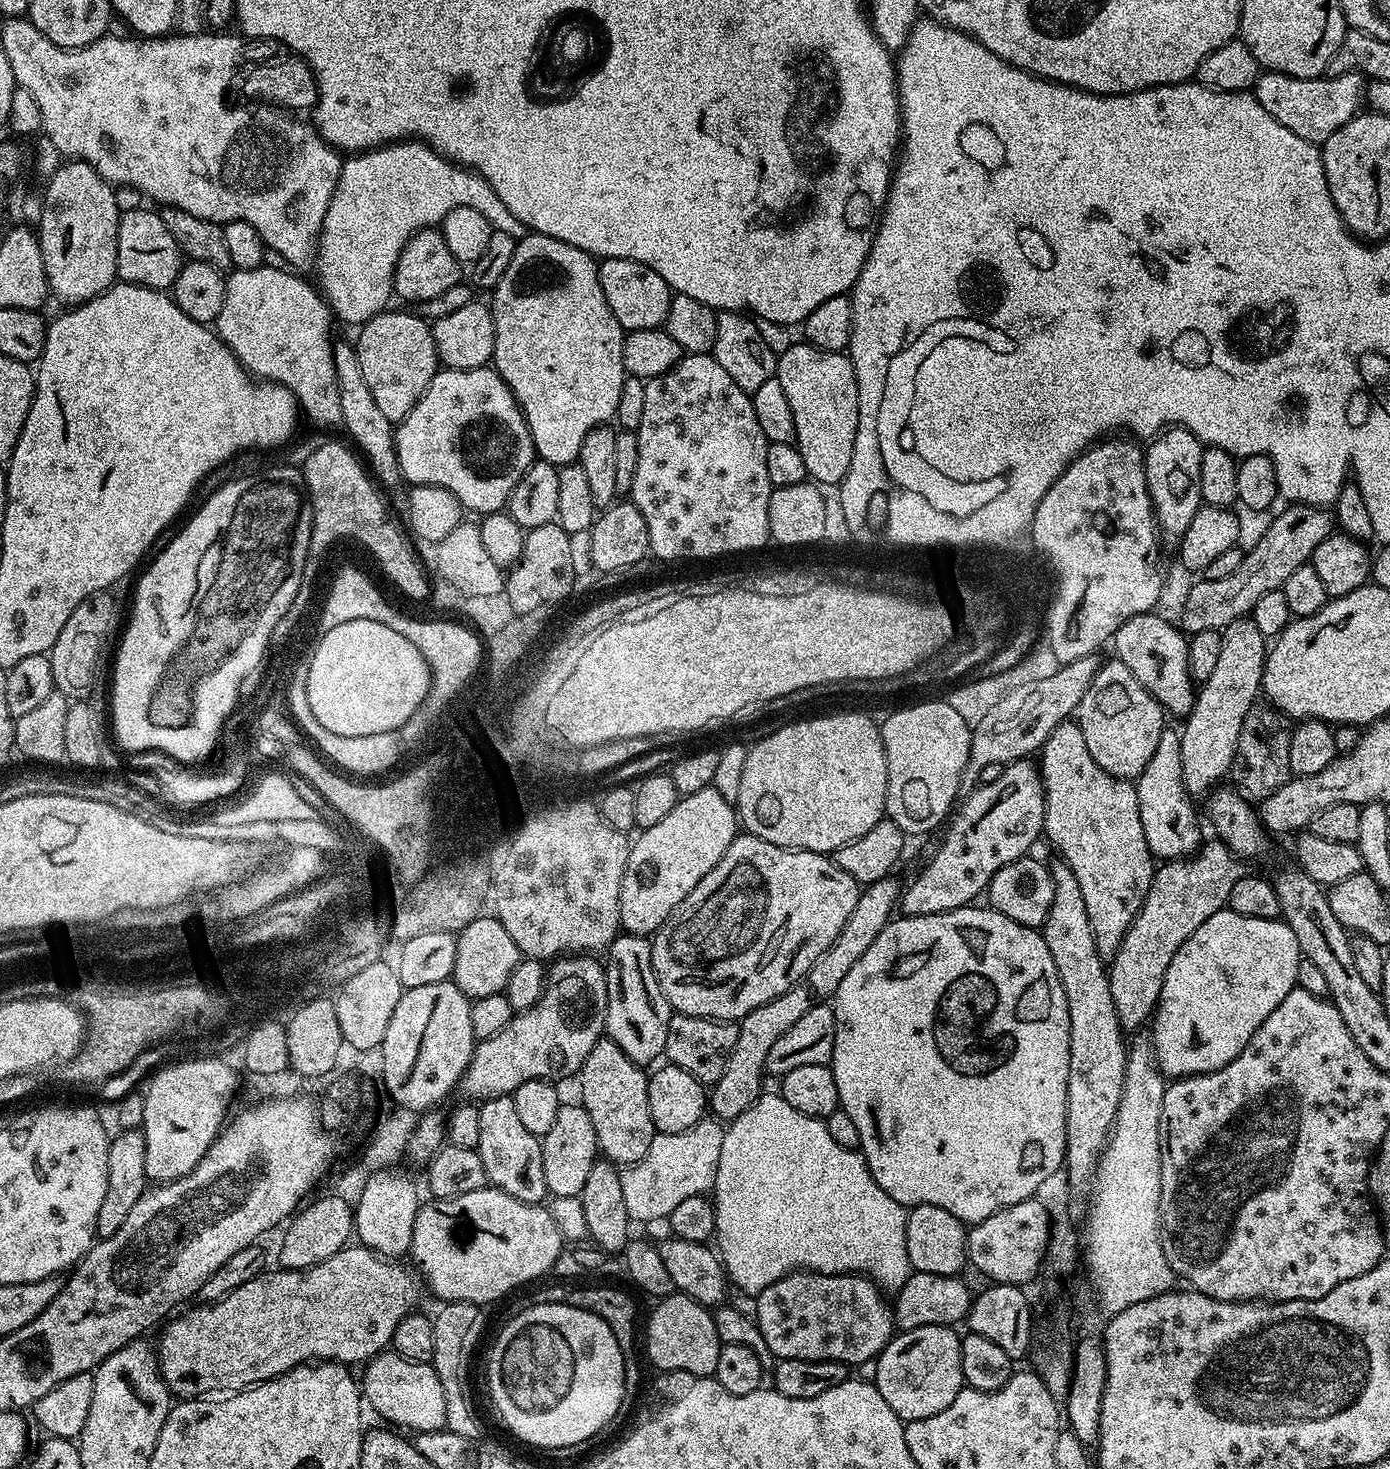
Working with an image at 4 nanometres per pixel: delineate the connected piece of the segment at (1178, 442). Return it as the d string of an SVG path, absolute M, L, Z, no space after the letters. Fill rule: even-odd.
M1169 426L1151 441L1144 452L1144 473L1159 531L1173 538L1183 536L1186 526L1202 506L1200 498L1200 463L1205 445L1190 429Z

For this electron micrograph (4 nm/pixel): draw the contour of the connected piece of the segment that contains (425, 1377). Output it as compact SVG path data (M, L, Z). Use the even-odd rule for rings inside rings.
M385 1350L378 1356L367 1361L362 1376L362 1396L368 1404L384 1419L389 1420L397 1429L413 1428L413 1433L439 1432L446 1425L446 1396L442 1394L442 1382L438 1378L436 1369L431 1364L415 1364L406 1358L396 1355L391 1350Z

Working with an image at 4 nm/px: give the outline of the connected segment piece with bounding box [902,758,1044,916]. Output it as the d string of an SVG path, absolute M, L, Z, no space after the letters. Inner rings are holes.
M1018 759L1008 764L1004 773L994 778L994 782L980 784L959 808L951 817L952 825L950 820L947 825L948 833L945 834L940 849L933 854L932 861L921 870L920 877L909 888L907 885L903 889L903 915L925 916L971 905L975 901L972 899L987 889L994 874L1002 870L1002 866L1027 857L1031 853L1028 851L1031 850L1032 843L1038 838L1041 839L1044 831L1044 781L1040 778L1037 765L1031 759Z

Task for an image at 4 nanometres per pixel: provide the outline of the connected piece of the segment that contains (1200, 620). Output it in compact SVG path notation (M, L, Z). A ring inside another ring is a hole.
M1299 502L1288 506L1281 516L1273 518L1272 525L1261 534L1260 541L1252 549L1247 549L1243 562L1238 570L1234 570L1234 574L1226 578L1200 578L1195 581L1182 607L1179 627L1188 634L1204 628L1222 630L1230 622L1247 617L1262 594L1283 589L1286 578L1290 578L1298 566L1309 563L1314 550L1333 532L1334 516L1331 511Z

